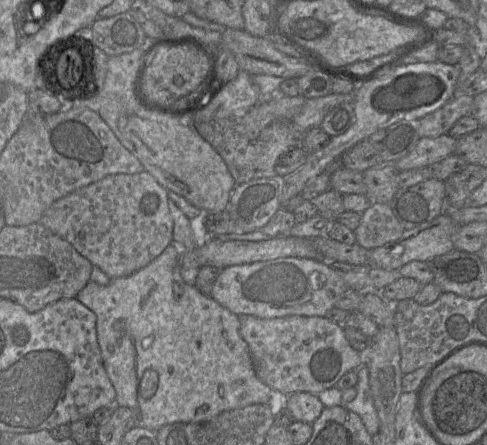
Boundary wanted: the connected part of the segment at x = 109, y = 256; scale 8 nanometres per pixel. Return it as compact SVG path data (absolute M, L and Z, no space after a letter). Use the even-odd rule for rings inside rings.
M146 170L136 174L108 175L56 200L39 223L68 241L110 279L129 276L147 266L173 242L174 220L168 207L168 190Z

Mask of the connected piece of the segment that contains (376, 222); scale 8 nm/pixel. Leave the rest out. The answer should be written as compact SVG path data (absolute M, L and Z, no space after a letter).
M372 203L362 213L354 234L358 245L371 250L399 239L404 231L389 204Z

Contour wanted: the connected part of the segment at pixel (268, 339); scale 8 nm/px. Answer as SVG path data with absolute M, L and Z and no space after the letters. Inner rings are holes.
M238 315L240 335L249 346L257 377L271 389L290 395L297 392L320 392L334 387L349 371L364 365L364 355L351 347L343 325L326 317L285 316L259 318Z

